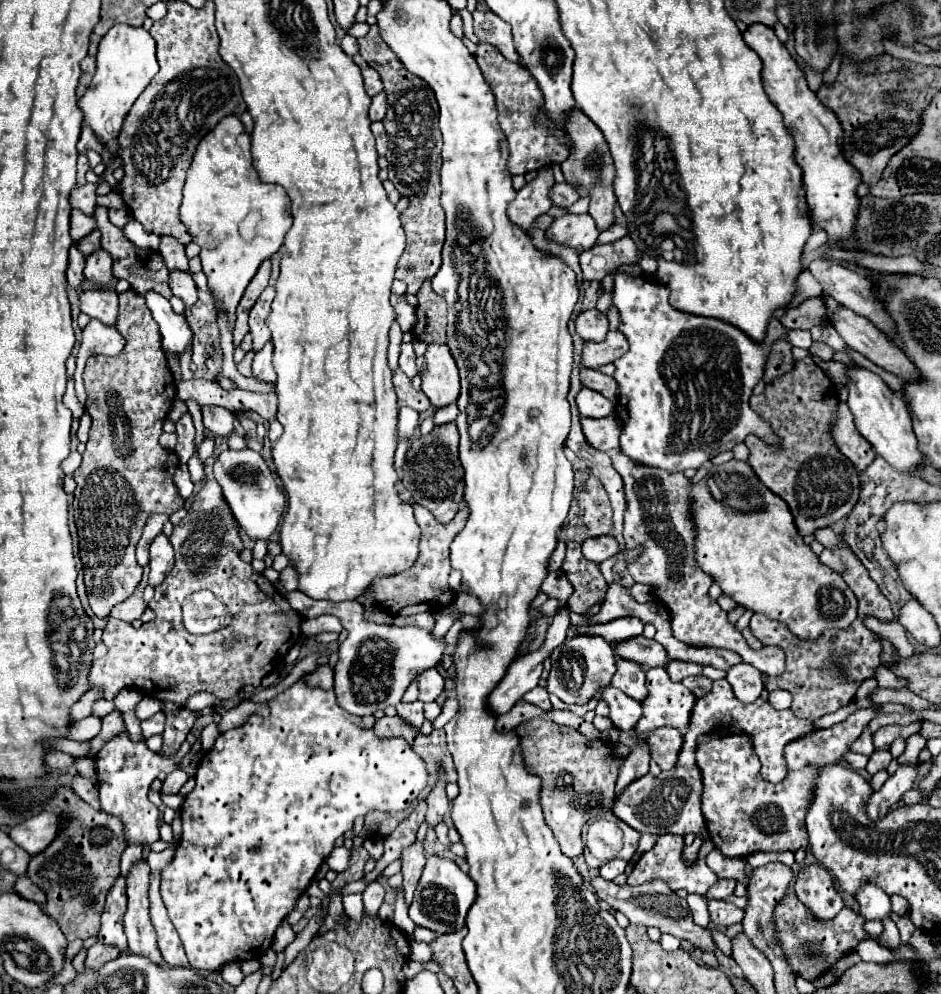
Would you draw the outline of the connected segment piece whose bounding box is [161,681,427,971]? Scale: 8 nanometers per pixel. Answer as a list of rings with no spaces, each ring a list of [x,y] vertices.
[[[297,681],[293,687],[289,687],[285,693],[277,695],[273,701],[269,701],[271,715],[267,719],[253,715],[243,727],[225,731],[215,741],[215,747],[203,755],[199,767],[197,767],[197,785],[195,789],[185,797],[185,803],[181,807],[181,819],[183,819],[183,835],[175,849],[173,861],[163,869],[161,875],[161,899],[169,913],[171,923],[175,925],[181,943],[185,947],[189,965],[199,971],[215,971],[225,963],[231,961],[245,961],[245,959],[259,959],[273,943],[273,935],[281,921],[295,909],[297,899],[305,889],[311,885],[315,873],[323,865],[323,861],[329,857],[329,853],[335,847],[335,839],[347,833],[353,827],[353,821],[361,815],[367,815],[373,809],[395,813],[409,807],[409,803],[425,789],[427,785],[427,771],[421,757],[403,741],[403,739],[379,739],[373,731],[365,731],[359,727],[361,717],[351,715],[343,711],[333,691],[323,689],[311,689],[303,681]]]

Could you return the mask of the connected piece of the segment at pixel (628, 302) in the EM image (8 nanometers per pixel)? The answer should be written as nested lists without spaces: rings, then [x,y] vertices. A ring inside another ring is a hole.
[[[613,271],[613,305],[619,309],[619,331],[625,335],[629,349],[621,359],[615,359],[615,375],[619,387],[619,407],[615,415],[621,421],[621,451],[633,461],[647,467],[661,467],[667,471],[699,469],[717,453],[733,451],[737,443],[743,443],[747,435],[763,439],[771,447],[781,447],[779,437],[771,431],[751,407],[749,397],[753,387],[761,381],[771,345],[785,335],[779,319],[771,319],[767,337],[763,343],[751,341],[743,331],[719,319],[707,319],[675,311],[669,305],[669,289],[659,281],[635,277]]]

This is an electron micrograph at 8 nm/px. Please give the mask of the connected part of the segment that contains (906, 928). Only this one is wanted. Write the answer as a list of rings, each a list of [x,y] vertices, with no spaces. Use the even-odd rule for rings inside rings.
[[[891,911],[891,919],[895,921],[895,925],[897,925],[899,933],[901,933],[901,935],[899,935],[899,937],[901,937],[901,943],[905,945],[905,943],[909,941],[909,937],[913,935],[913,931],[915,931],[915,925],[911,923],[911,919],[909,919],[907,915],[903,915],[903,917],[901,917],[901,915],[897,915],[895,911]]]

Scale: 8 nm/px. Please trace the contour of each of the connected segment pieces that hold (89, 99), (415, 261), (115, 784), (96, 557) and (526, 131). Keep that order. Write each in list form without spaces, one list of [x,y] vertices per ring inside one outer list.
[[[119,23],[111,27],[109,33],[101,39],[97,53],[97,71],[87,93],[79,99],[83,123],[95,131],[95,137],[101,145],[107,145],[119,137],[129,109],[157,75],[157,71],[159,65],[155,57],[155,39],[143,27],[135,29]]]
[[[373,25],[365,37],[359,39],[359,53],[381,75],[387,93],[387,115],[383,125],[389,137],[387,161],[389,181],[397,187],[401,197],[409,199],[409,209],[401,213],[407,247],[395,269],[395,279],[407,285],[407,293],[417,293],[423,281],[431,279],[442,262],[445,241],[445,213],[439,197],[439,167],[441,167],[441,131],[439,131],[439,107],[429,85],[411,75],[397,57],[389,51],[379,35],[379,27]]]
[[[123,733],[105,743],[105,747],[97,753],[95,765],[97,765],[101,809],[109,815],[119,817],[125,823],[125,837],[129,843],[151,845],[159,841],[159,825],[157,825],[159,811],[147,799],[147,791],[161,773],[171,773],[177,767],[177,761],[183,755],[187,755],[189,749],[191,745],[185,743],[175,757],[161,757],[159,753],[149,751],[145,743],[133,743],[129,735]]]
[[[133,289],[119,293],[119,315],[115,327],[125,337],[125,349],[117,357],[93,355],[83,371],[83,381],[87,389],[85,409],[91,415],[93,425],[89,431],[87,449],[83,453],[83,463],[73,473],[77,481],[73,511],[79,531],[79,555],[85,571],[89,605],[99,619],[107,619],[111,607],[131,597],[141,581],[143,569],[135,561],[135,545],[139,541],[145,521],[155,513],[171,515],[185,505],[185,501],[177,493],[177,487],[173,485],[173,473],[179,465],[179,459],[173,451],[159,445],[163,421],[175,399],[175,379],[161,349],[159,325],[151,317],[145,295],[135,293]]]
[[[483,43],[477,45],[477,51],[473,53],[473,57],[497,101],[499,125],[509,143],[507,171],[511,175],[525,175],[529,171],[539,171],[553,163],[563,163],[567,159],[569,151],[561,143],[561,137],[557,137],[557,133],[549,135],[547,127],[535,121],[537,111],[541,111],[541,107],[543,107],[543,95],[541,95],[535,79],[531,79],[531,73],[521,63],[511,63],[509,59],[505,59],[499,51],[485,55]]]

